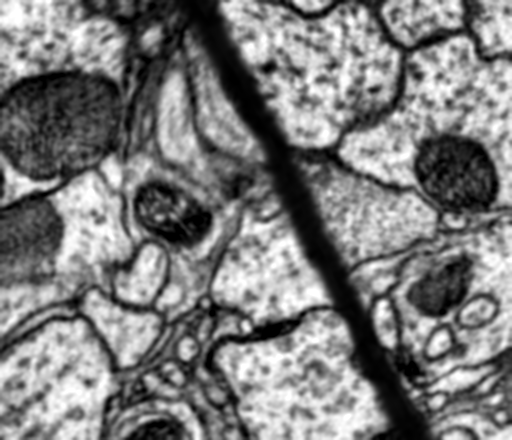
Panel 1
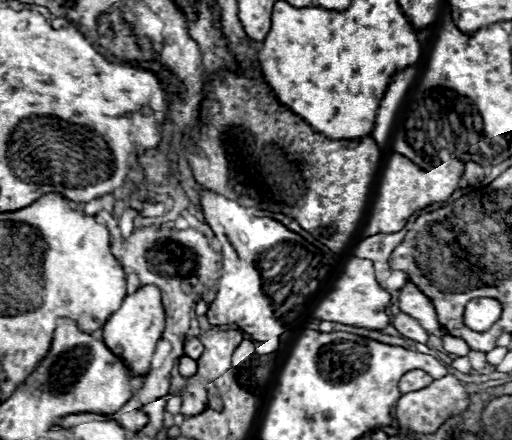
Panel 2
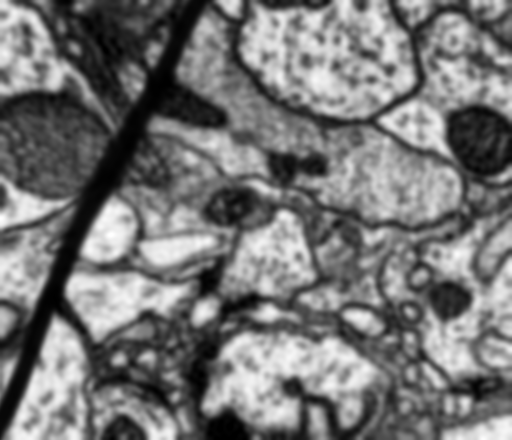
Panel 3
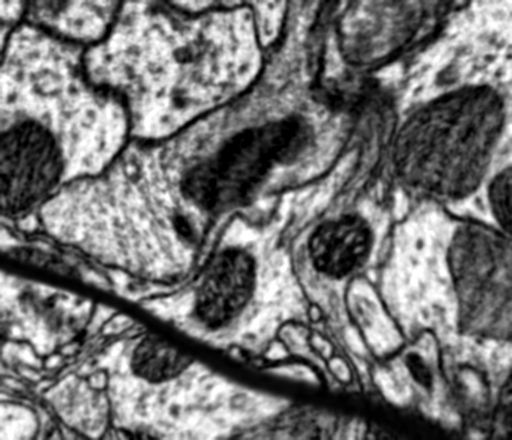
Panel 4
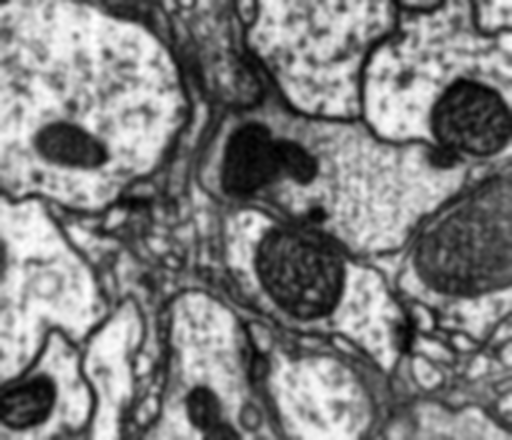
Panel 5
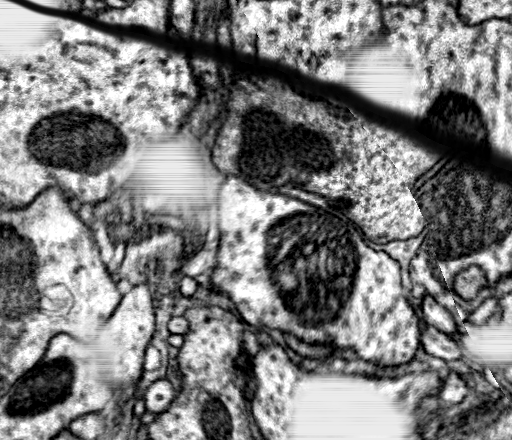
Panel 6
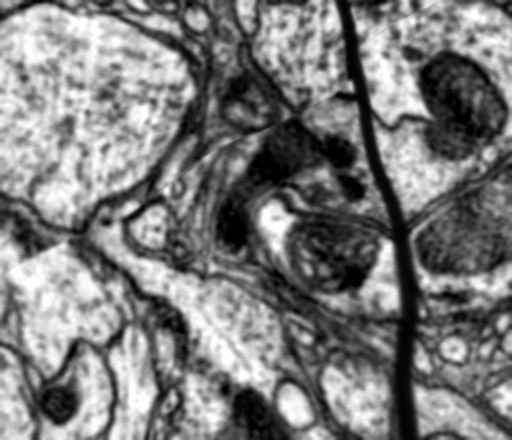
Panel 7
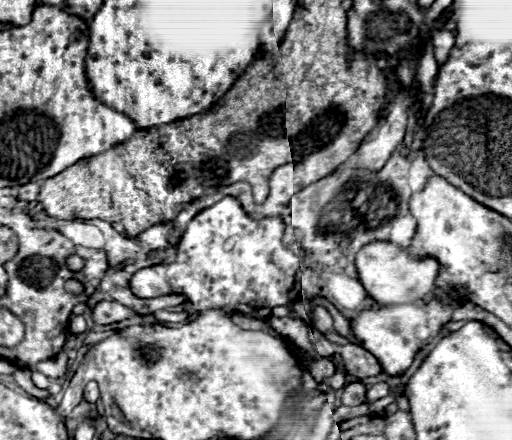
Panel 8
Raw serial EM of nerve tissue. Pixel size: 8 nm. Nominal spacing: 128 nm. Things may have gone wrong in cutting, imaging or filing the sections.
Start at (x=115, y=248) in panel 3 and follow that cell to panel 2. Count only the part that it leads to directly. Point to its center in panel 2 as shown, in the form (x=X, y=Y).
(x=130, y=336)

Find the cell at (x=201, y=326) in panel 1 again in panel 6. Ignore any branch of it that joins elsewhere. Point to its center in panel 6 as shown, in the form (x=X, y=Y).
(x=178, y=326)

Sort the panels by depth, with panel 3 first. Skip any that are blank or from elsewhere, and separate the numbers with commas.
3, 8, 1, 4, 2, 6, 5, 7

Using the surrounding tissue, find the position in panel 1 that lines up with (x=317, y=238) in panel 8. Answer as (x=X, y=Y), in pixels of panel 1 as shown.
(x=203, y=224)

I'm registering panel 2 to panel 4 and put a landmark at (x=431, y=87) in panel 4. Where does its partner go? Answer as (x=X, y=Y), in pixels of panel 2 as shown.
(x=77, y=101)

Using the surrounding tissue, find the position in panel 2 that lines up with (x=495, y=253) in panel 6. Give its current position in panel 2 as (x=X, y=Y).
(x=511, y=287)

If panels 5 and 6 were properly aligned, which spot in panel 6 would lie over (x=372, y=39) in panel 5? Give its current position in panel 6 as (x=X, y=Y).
(x=351, y=36)

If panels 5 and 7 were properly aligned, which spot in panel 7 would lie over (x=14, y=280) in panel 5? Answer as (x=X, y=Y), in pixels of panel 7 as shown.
(x=27, y=276)

